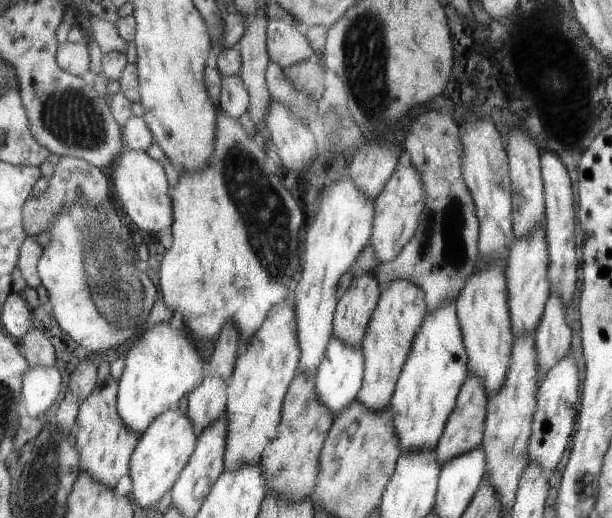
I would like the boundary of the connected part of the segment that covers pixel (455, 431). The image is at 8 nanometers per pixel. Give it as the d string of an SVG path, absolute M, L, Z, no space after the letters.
M469 374L467 381L464 382L463 389L460 390L456 409L452 411L451 417L448 418L444 434L441 435L436 446L435 455L437 455L437 463L441 463L441 466L445 466L445 463L453 457L459 457L459 455L463 455L463 453L467 453L475 447L480 447L487 425L488 399L485 383L481 383L481 379L477 379L475 375Z

